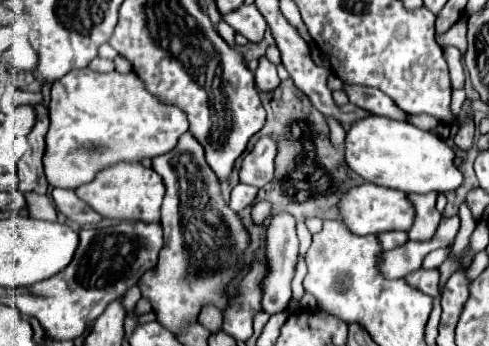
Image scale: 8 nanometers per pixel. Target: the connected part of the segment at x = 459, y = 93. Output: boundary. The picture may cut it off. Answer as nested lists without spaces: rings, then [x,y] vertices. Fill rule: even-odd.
[[[464,89],[452,90],[450,107],[452,109],[452,113],[454,113],[454,117],[457,118],[458,115],[460,114],[460,109],[465,99],[466,99],[466,93]]]

